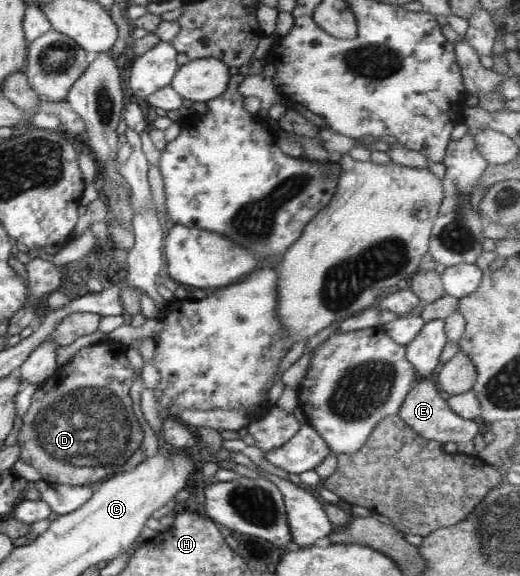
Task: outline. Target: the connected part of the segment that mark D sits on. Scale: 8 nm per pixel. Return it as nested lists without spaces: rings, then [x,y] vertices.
[[[94,343],[92,345],[80,348],[70,360],[57,368],[51,377],[46,378],[43,382],[38,384],[37,389],[31,396],[31,402],[26,414],[22,417],[22,426],[17,435],[16,443],[20,445],[18,460],[31,465],[40,473],[41,479],[48,483],[66,484],[72,486],[87,486],[90,483],[100,481],[102,477],[106,477],[108,473],[118,471],[119,467],[124,464],[127,459],[140,447],[142,443],[142,430],[131,411],[131,401],[128,396],[128,389],[133,382],[132,366],[128,360],[124,359],[124,355],[109,350],[107,343]]]

